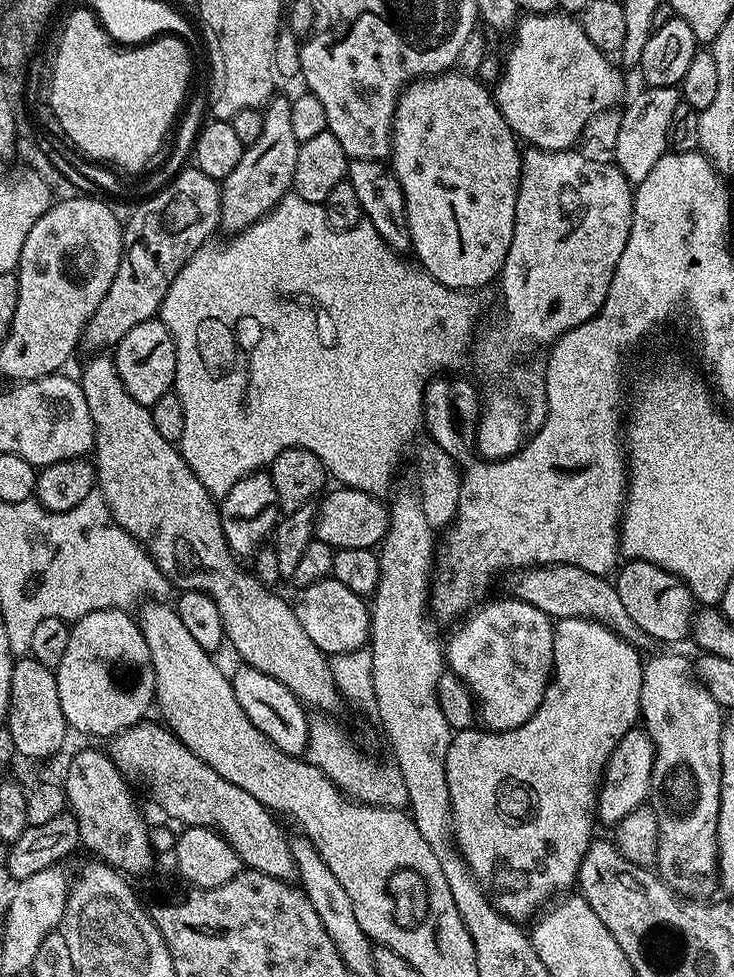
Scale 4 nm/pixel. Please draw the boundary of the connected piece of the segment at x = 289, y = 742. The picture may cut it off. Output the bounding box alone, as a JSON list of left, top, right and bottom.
[230,666,309,758]

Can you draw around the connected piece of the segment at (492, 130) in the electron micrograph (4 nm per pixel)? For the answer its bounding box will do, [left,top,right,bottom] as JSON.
[390,70,522,290]

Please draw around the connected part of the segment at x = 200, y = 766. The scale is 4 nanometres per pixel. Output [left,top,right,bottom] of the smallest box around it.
[106,722,297,882]

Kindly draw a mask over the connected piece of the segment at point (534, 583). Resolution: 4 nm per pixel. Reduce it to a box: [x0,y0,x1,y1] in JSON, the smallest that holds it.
[511,564,650,650]

